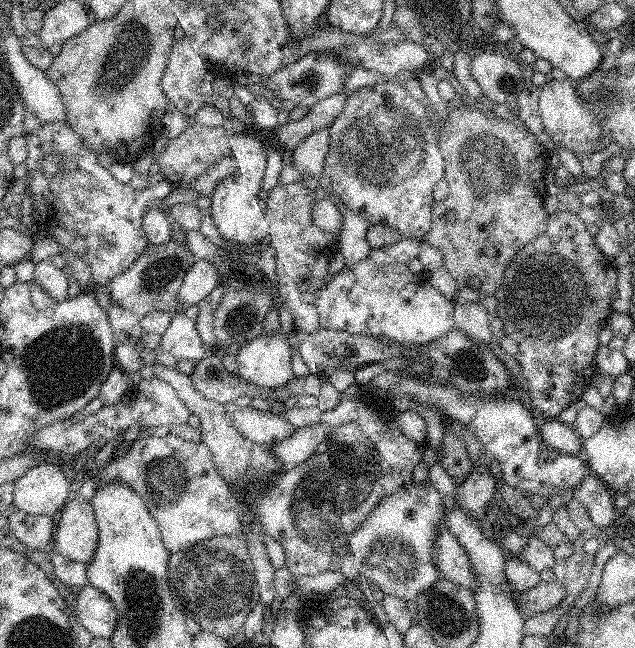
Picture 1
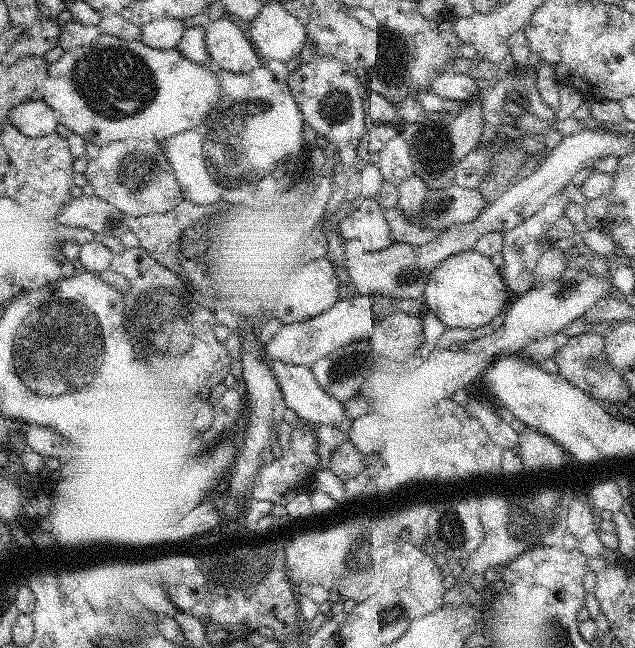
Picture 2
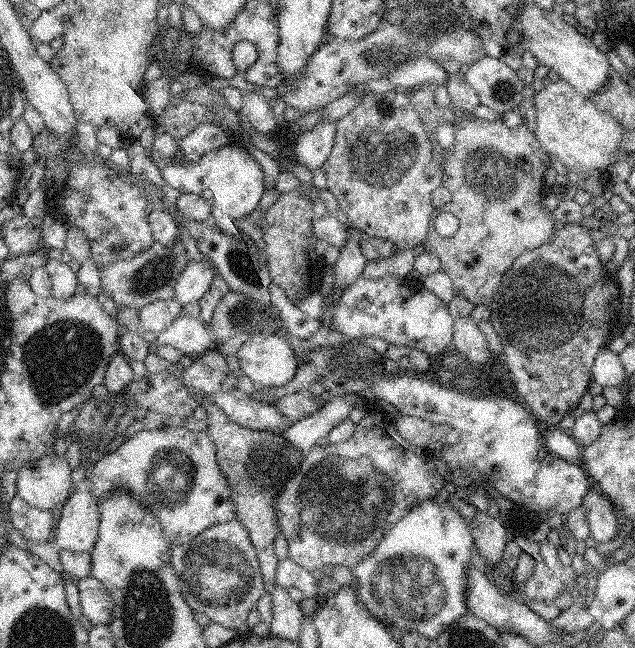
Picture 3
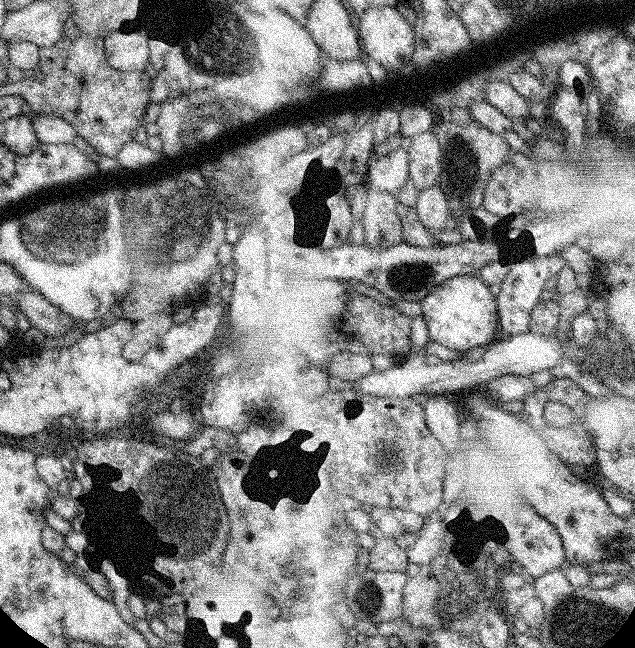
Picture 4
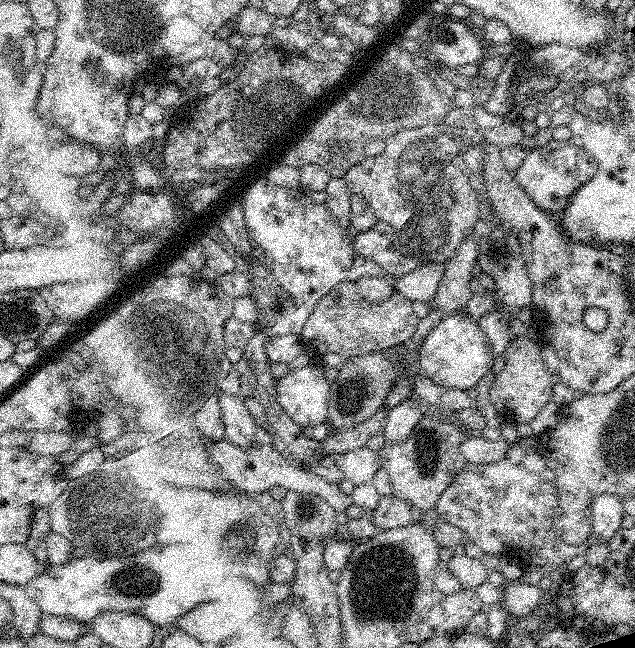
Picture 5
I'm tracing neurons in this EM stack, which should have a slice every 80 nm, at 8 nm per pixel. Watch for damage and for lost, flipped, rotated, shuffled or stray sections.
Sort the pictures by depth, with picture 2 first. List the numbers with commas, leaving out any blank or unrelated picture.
2, 4, 3, 1, 5

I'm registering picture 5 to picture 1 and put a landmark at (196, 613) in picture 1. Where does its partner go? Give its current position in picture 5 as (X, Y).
(84, 539)

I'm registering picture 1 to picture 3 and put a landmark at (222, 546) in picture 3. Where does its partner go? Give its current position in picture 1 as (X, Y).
(219, 554)

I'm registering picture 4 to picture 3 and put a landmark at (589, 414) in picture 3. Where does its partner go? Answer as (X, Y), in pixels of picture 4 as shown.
(61, 482)

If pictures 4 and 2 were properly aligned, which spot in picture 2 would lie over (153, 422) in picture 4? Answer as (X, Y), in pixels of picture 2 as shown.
(198, 515)

